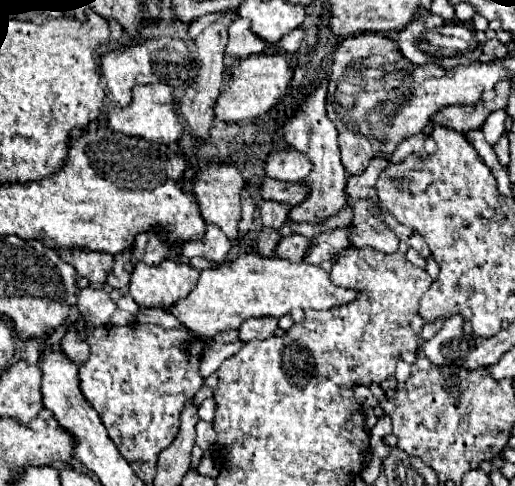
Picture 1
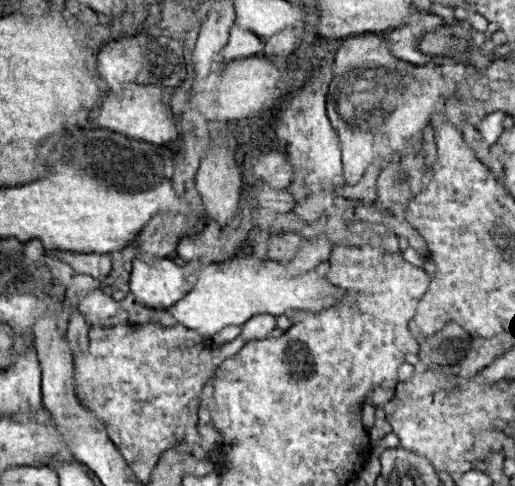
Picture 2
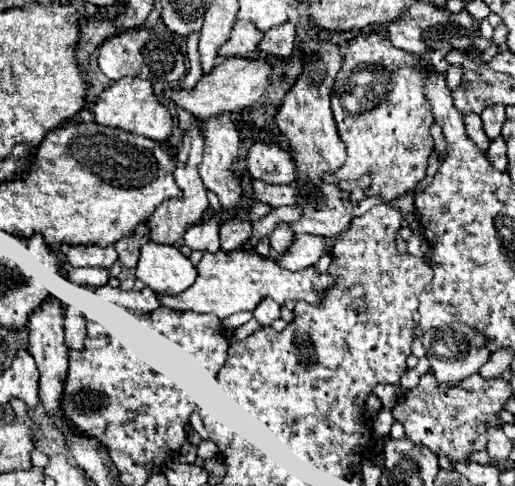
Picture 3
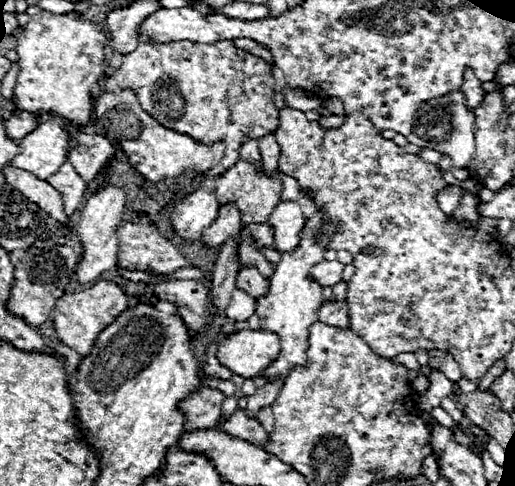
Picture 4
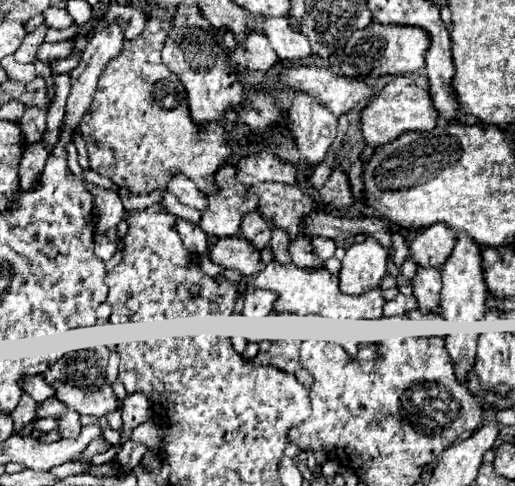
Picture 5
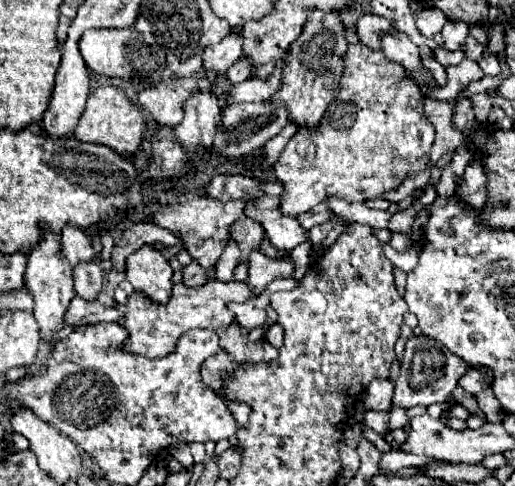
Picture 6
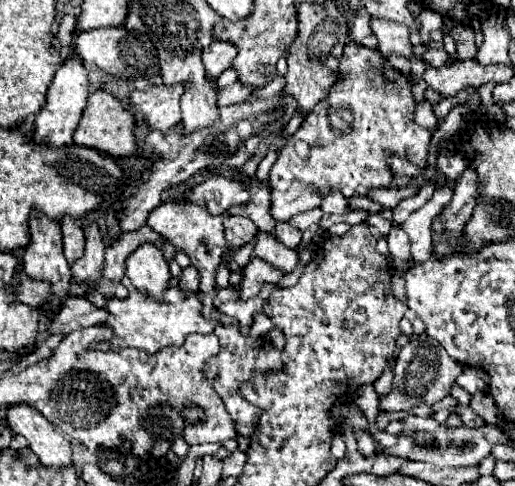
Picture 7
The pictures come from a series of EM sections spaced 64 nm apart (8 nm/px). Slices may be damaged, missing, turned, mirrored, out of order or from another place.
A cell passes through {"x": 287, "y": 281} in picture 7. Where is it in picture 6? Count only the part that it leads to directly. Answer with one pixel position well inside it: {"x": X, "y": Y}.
{"x": 300, "y": 256}

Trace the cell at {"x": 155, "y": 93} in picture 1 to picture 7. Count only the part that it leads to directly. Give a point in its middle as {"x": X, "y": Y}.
{"x": 105, "y": 124}

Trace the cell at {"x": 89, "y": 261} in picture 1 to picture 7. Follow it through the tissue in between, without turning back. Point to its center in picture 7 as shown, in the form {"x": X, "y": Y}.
{"x": 74, "y": 240}

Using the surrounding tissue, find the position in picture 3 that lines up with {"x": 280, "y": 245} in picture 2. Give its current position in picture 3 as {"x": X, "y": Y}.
{"x": 285, "y": 237}

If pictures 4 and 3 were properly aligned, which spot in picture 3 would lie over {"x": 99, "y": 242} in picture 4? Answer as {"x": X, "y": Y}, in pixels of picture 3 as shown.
{"x": 197, "y": 93}

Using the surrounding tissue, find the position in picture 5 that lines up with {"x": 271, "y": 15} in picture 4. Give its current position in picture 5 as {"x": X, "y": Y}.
{"x": 41, "y": 153}

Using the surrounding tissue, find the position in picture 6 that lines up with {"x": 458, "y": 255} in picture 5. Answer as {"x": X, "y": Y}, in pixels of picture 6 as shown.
{"x": 55, "y": 261}

